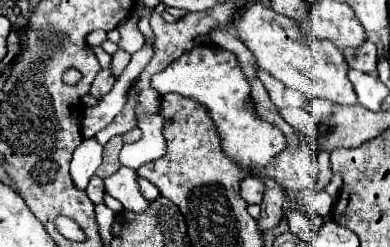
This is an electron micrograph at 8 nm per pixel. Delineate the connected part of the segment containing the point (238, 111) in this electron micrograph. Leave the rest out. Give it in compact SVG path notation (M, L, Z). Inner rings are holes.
M196 46L192 52L186 52L184 56L174 60L168 68L154 74L152 88L156 88L160 94L178 92L206 106L222 138L224 152L242 166L262 168L282 148L286 148L284 134L256 114L250 98L250 84L246 82L236 56L228 50L214 50L212 46Z

